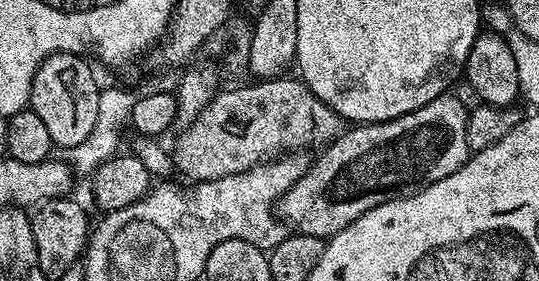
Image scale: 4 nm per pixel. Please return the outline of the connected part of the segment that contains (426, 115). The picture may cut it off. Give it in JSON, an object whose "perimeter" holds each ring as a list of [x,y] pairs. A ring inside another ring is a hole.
{"perimeter":[[[445,95],[430,99],[426,107],[418,107],[418,111],[410,111],[393,121],[360,123],[355,127],[345,128],[340,136],[321,152],[325,153],[309,164],[298,183],[294,183],[294,187],[290,187],[290,191],[286,191],[286,195],[280,198],[278,213],[283,224],[297,233],[327,239],[342,231],[342,227],[366,215],[366,211],[399,197],[409,197],[416,190],[438,179],[446,179],[446,175],[454,175],[454,171],[458,171],[458,167],[462,167],[470,156],[466,143],[469,112],[469,106],[458,103],[456,97]]]}

